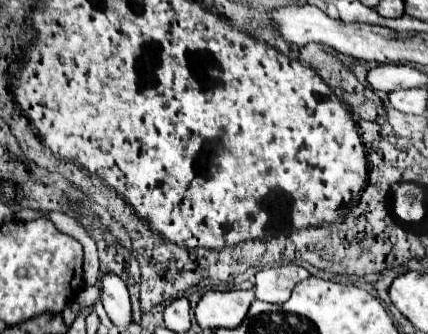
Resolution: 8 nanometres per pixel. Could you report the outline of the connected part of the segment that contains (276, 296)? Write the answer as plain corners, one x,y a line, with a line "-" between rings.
279,265
271,269
261,269
255,275
255,297
267,303
285,303
293,287
307,279
309,273
299,265

